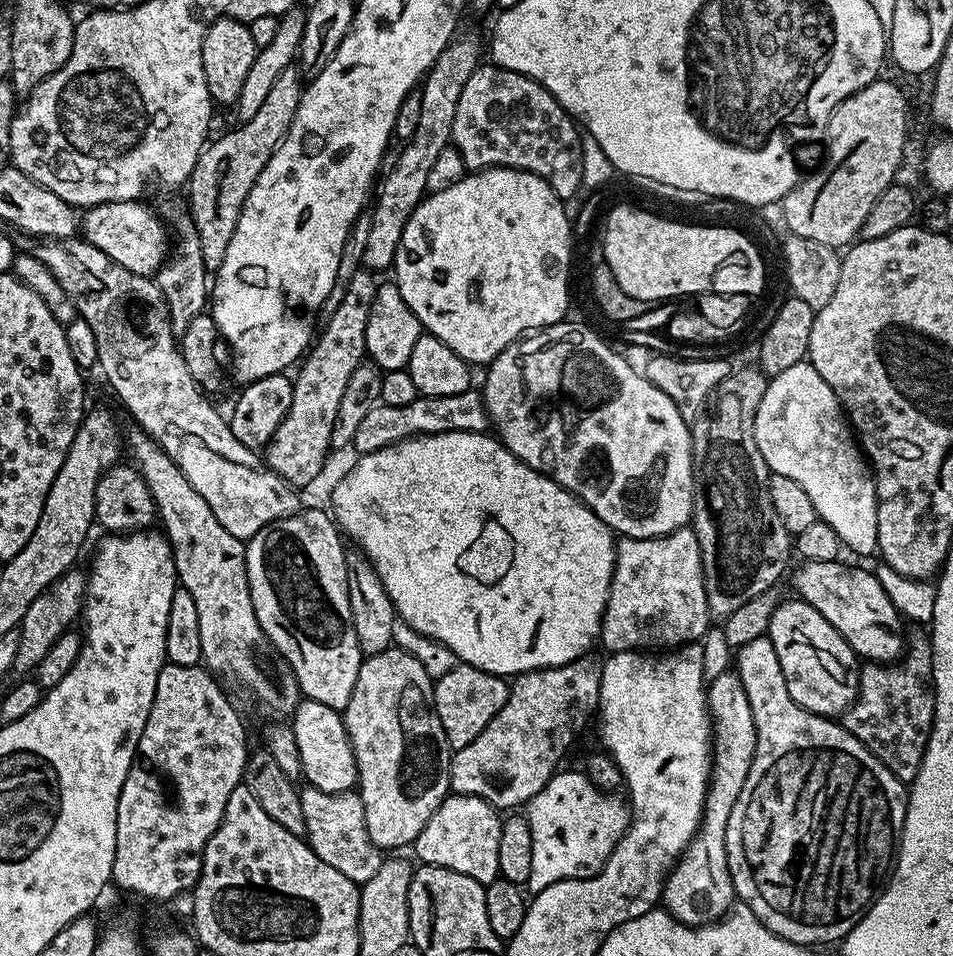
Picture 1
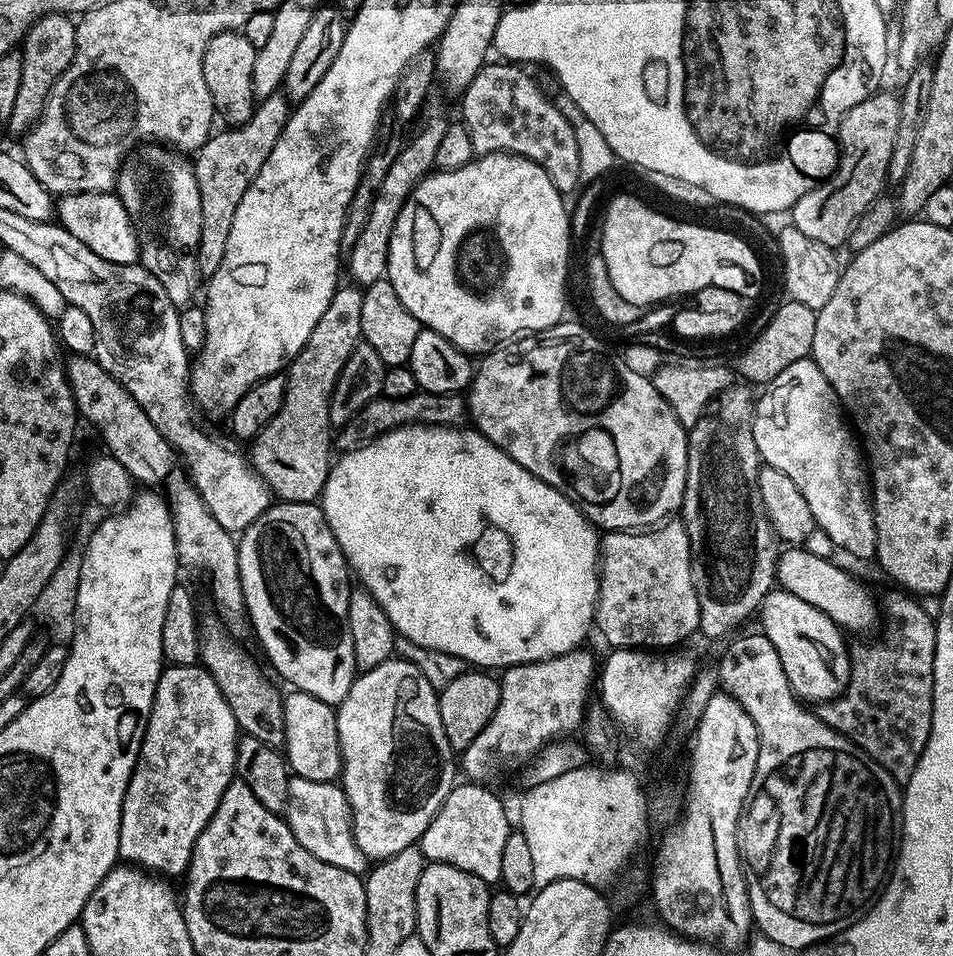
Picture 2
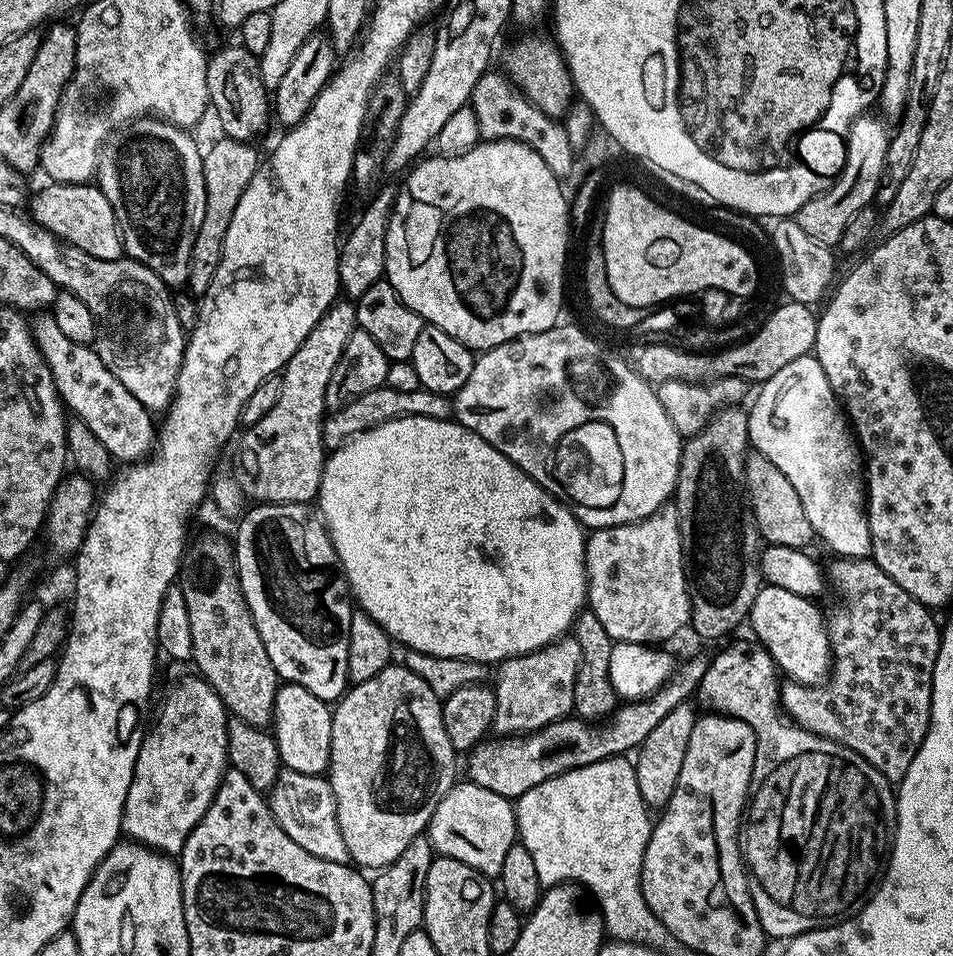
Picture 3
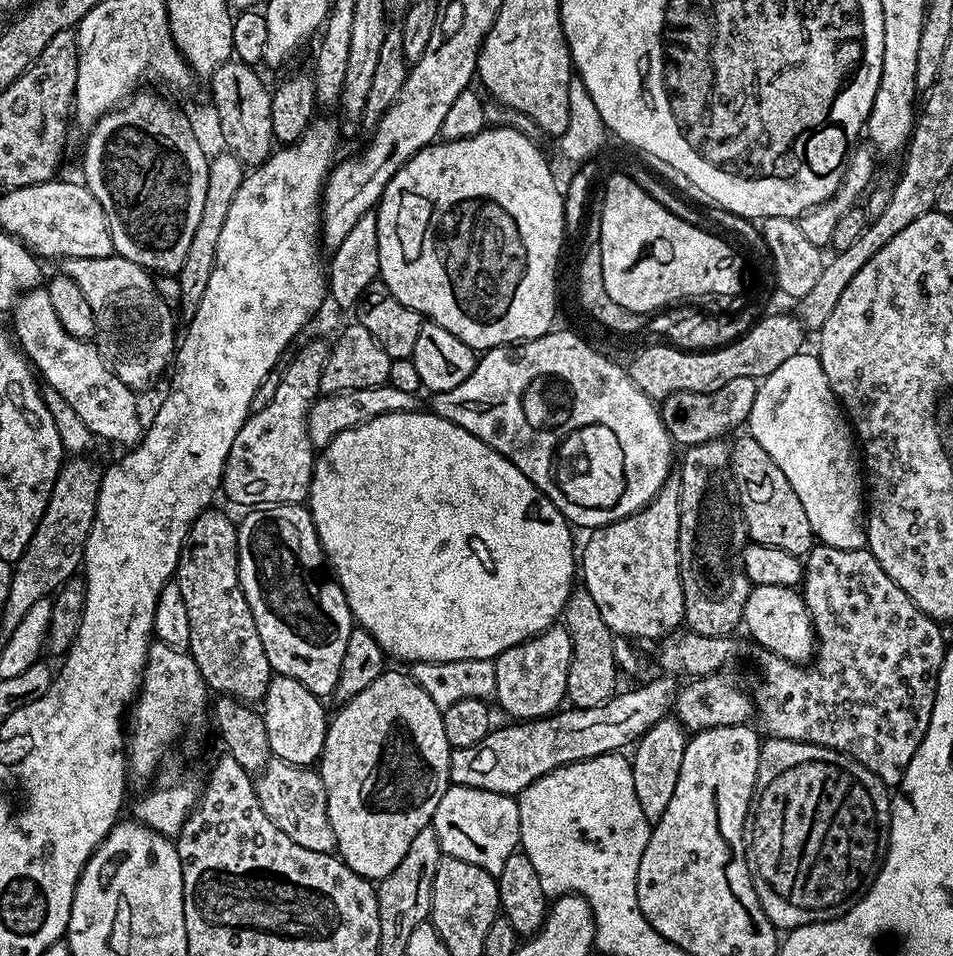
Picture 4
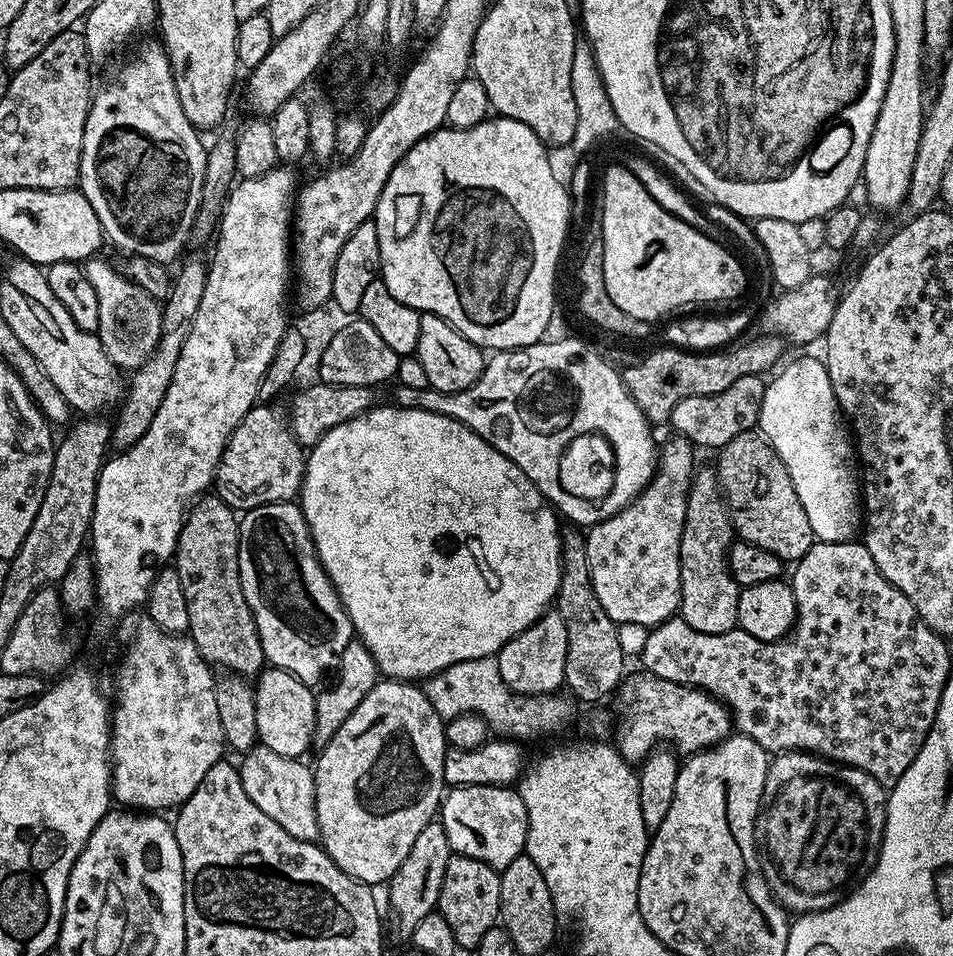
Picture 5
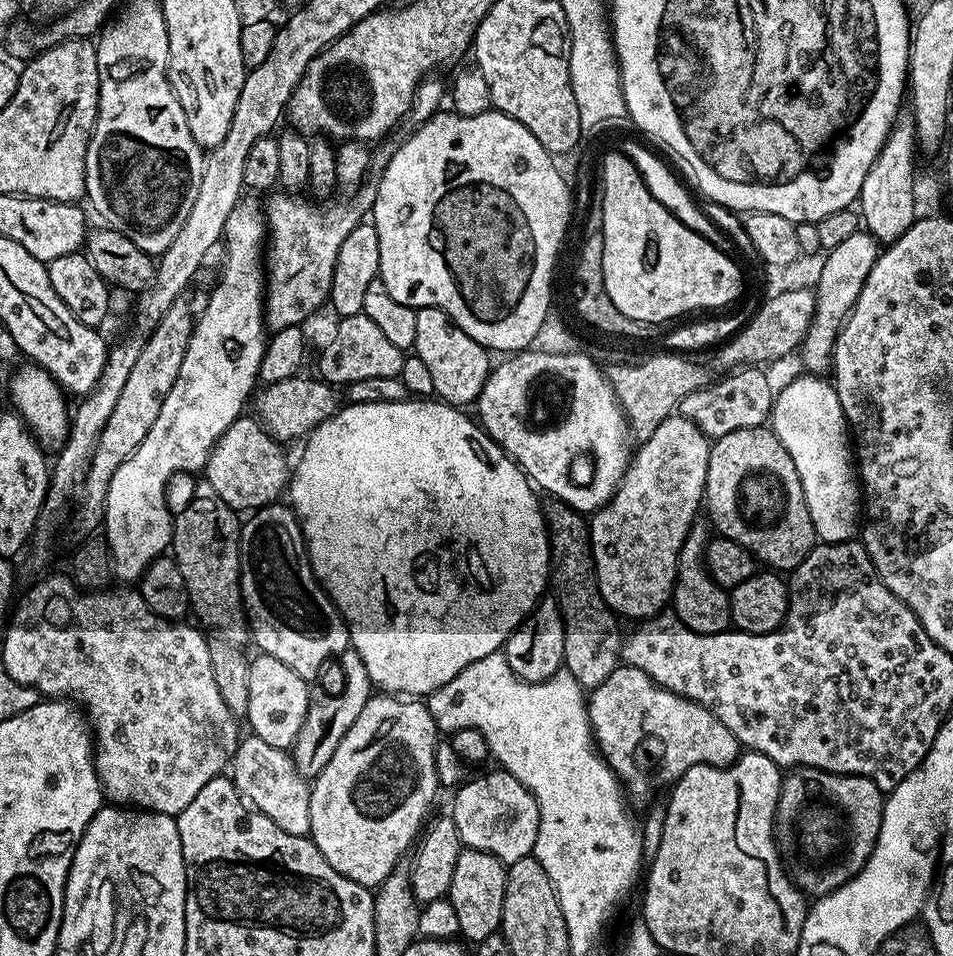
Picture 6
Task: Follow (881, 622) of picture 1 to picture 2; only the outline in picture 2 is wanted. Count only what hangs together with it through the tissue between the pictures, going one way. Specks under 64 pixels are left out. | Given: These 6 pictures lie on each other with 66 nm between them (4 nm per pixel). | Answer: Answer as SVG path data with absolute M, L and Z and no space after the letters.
M788 546L776 560L776 584L783 591L810 602L826 618L834 621L845 633L868 632L878 624L878 600L868 593L868 588L860 580L855 580L844 568L835 564L835 559L810 554L803 546Z

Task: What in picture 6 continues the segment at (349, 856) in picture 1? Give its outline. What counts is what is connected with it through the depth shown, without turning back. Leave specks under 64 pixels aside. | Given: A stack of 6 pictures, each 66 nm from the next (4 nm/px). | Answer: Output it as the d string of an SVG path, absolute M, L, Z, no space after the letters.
M248 734L236 745L236 752L232 755L230 765L230 779L235 782L236 789L245 801L257 812L266 814L270 822L282 826L286 834L295 836L308 836L310 833L310 784L305 777L300 775L292 762L292 757L285 749L270 746L270 742L262 742L262 738Z

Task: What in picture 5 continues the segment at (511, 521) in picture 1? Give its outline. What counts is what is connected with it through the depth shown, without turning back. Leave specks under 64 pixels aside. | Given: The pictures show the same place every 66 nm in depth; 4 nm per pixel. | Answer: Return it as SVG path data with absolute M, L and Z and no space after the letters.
M373 406L358 418L334 426L334 430L312 447L304 461L304 481L300 483L298 503L308 523L320 564L350 618L353 633L368 647L377 669L393 680L423 682L458 662L495 656L506 642L522 634L522 630L553 607L562 574L562 527L556 509L536 489L534 482L522 474L520 467L462 422L421 408L380 407Z

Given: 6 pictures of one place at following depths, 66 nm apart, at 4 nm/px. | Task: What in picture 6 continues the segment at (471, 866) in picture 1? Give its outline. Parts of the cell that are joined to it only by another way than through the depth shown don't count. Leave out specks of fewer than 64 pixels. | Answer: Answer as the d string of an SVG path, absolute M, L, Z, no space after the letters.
M503 770L488 772L477 780L469 779L455 789L456 801L450 815L454 826L458 826L460 842L464 848L482 850L494 854L504 865L518 862L518 858L532 855L534 838L538 838L540 807L522 782Z

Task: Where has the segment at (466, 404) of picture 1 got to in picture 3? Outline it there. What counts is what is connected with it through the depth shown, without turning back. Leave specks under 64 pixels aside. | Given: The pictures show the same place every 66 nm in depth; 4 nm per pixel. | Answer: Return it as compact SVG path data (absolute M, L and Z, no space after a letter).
M386 386L375 388L347 401L343 406L329 411L325 415L324 447L328 450L340 448L350 438L354 438L374 426L382 426L382 422L390 422L394 418L406 418L407 416L447 420L452 416L451 399L445 393L431 392L422 387L418 390L410 390L410 394L405 394L402 390L390 390Z

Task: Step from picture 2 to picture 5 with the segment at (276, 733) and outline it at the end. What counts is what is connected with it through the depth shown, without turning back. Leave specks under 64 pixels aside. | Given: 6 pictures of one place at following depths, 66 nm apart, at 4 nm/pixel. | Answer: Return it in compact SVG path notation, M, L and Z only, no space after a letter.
M205 494L187 509L184 524L180 527L174 567L186 594L186 610L190 614L187 635L191 636L198 654L213 669L223 670L233 676L255 678L265 667L262 642L254 622L254 614L246 602L238 570L238 546L240 545L240 522L237 513L224 500L215 494Z

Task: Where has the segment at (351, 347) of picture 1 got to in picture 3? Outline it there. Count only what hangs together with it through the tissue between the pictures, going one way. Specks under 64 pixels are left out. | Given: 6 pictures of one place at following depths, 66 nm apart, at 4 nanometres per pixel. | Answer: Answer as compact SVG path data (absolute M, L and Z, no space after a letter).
M348 298L337 299L314 330L306 334L306 342L294 350L294 358L284 365L274 410L254 426L243 429L234 479L249 501L311 505L319 497L326 459L326 386L330 382L330 374L334 374L334 366L338 366L338 358L342 358L342 350L350 334L357 328L355 303Z

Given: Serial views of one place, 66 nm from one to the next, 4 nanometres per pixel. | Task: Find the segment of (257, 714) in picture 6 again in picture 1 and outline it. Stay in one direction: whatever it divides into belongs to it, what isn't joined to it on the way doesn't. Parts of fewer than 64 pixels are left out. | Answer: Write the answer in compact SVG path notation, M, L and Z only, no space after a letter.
M304 698L292 713L290 723L294 742L298 742L298 754L302 758L303 779L311 787L330 794L353 791L358 784L356 759L343 715L330 706L322 706L322 702Z

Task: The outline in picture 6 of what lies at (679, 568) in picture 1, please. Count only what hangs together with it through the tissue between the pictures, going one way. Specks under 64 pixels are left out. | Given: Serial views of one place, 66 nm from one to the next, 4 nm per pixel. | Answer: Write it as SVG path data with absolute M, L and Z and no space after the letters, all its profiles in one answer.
M679 414L668 416L666 422L662 422L662 426L658 426L658 430L654 430L654 434L650 434L650 438L643 440L639 447L637 447L640 448L637 452L635 449L628 469L624 472L624 477L621 478L620 485L616 488L616 493L598 511L591 513L588 533L592 539L592 566L596 570L598 590L609 608L621 617L640 616L639 618L651 618L663 609L660 608L663 604L667 605L669 603L672 595L672 585L676 583L676 562L680 558L684 539L688 536L688 531L691 530L693 524L697 523L699 516L696 515L699 514L700 510L702 512L702 505L705 503L704 487L706 486L709 447L709 437L704 436L702 430L694 422L690 422Z

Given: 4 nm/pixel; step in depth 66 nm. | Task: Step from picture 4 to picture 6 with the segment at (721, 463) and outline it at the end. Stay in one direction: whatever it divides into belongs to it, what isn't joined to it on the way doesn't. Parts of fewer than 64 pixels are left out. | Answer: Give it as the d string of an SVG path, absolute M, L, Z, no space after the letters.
M703 522L693 524L684 539L680 558L676 562L676 583L672 585L670 604L671 607L676 607L673 608L674 615L690 630L698 634L718 634L729 631L732 624L732 605L729 593L720 588L718 582L714 582L707 564L704 563L704 553L710 539L709 525L705 524Z

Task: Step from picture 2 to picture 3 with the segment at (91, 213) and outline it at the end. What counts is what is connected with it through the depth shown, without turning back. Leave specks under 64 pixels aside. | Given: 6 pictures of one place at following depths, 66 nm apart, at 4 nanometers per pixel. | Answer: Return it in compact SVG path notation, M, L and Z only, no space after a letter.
M92 182L87 184L47 185L40 193L33 195L31 219L40 224L50 234L54 234L64 243L103 260L119 260L125 255L124 244L120 241L120 232L116 229L114 210L106 202L106 194Z

